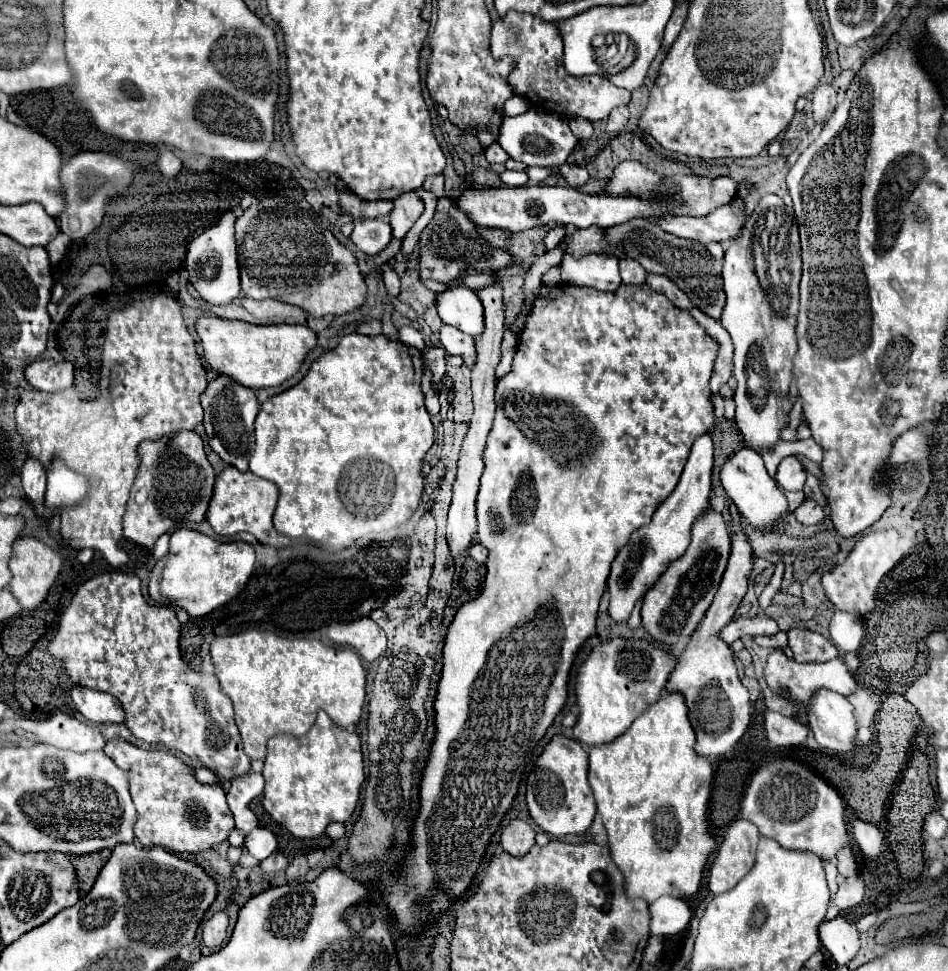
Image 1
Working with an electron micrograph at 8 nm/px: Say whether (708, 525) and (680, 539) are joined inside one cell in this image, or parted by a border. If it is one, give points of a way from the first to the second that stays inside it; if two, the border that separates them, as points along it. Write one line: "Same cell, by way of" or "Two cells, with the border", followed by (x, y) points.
Two cells, with the border (663, 575), (670, 566), (670, 563), (682, 558), (686, 549), (690, 546), (694, 523), (697, 523), (710, 509), (712, 490)

